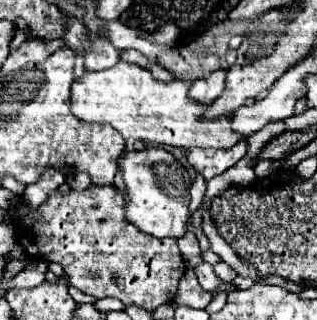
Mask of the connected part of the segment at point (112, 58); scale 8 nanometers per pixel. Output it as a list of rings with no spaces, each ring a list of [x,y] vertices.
[[[92,34],[96,40],[96,48],[84,54],[84,68],[94,68],[94,70],[104,70],[110,68],[112,64],[116,64],[120,60],[118,50],[112,48],[112,44],[108,44],[106,40],[100,40],[96,34]]]

